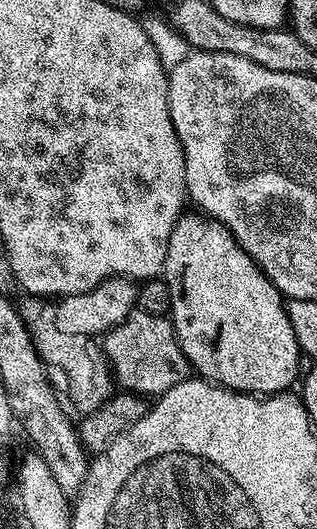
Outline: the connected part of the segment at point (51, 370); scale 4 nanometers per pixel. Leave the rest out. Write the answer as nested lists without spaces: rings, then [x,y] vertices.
[[[26,295],[23,298],[22,301],[19,300],[18,310],[26,329],[30,331],[30,338],[36,347],[38,357],[47,367],[51,384],[59,392],[68,395],[73,405],[80,411],[79,414],[85,415],[98,410],[114,391],[113,376],[101,348],[96,345],[89,347],[91,344],[86,341],[77,343],[71,334],[60,331],[58,326],[55,326],[57,306],[47,298],[33,295]]]

